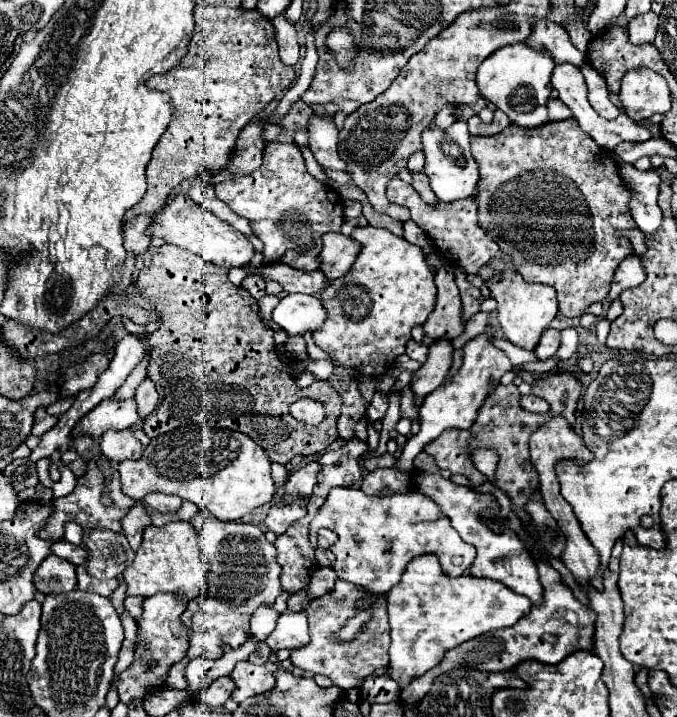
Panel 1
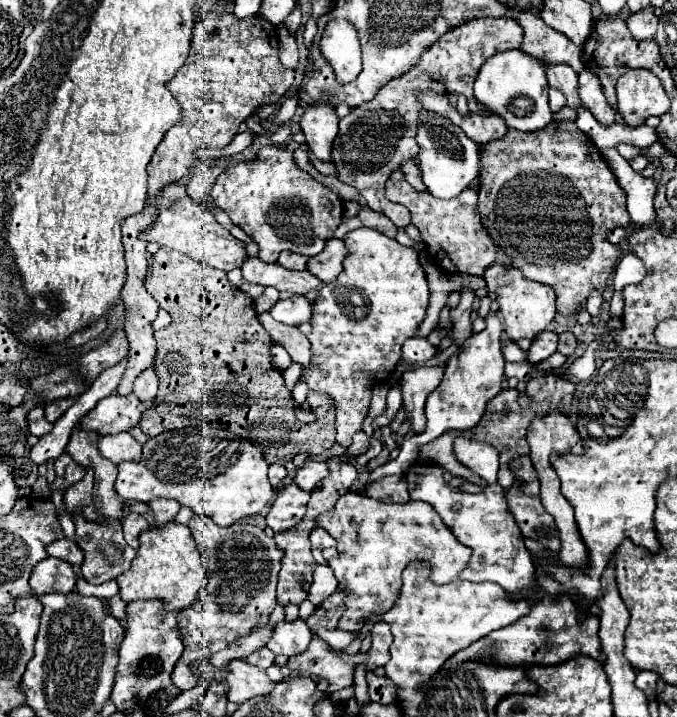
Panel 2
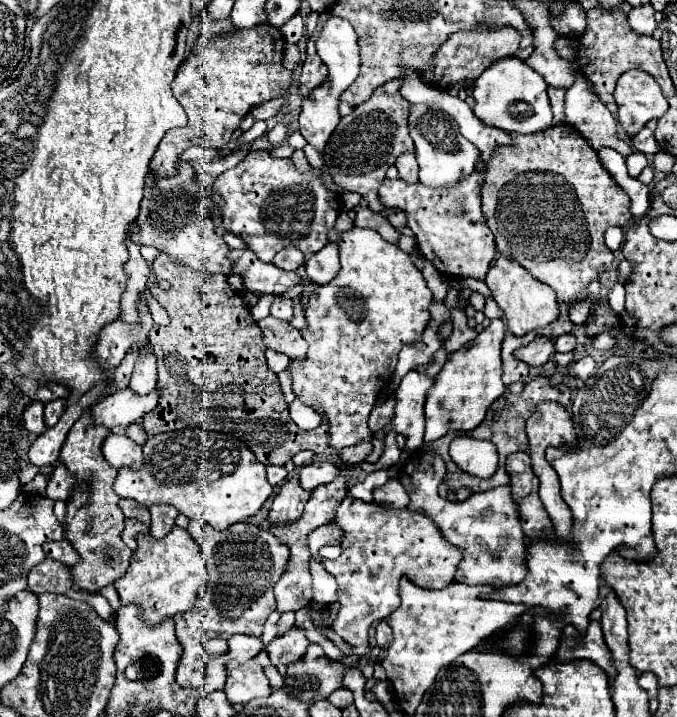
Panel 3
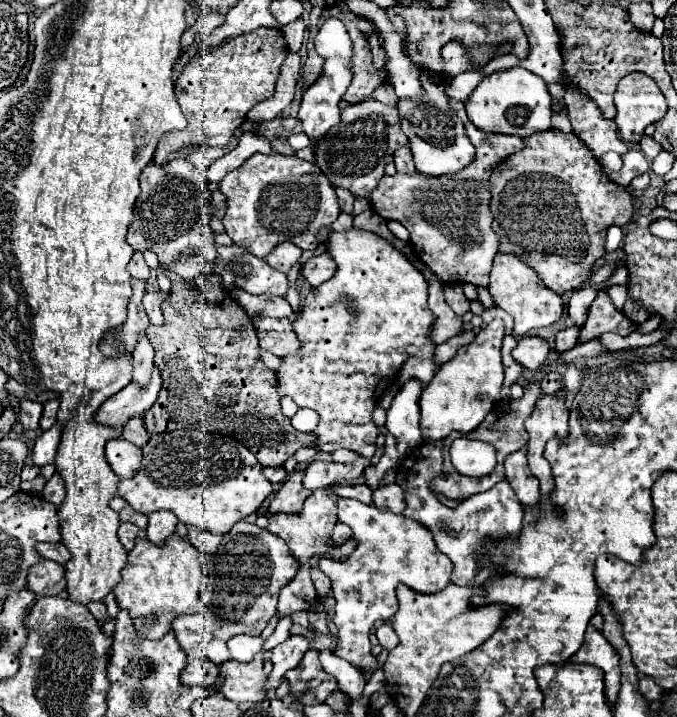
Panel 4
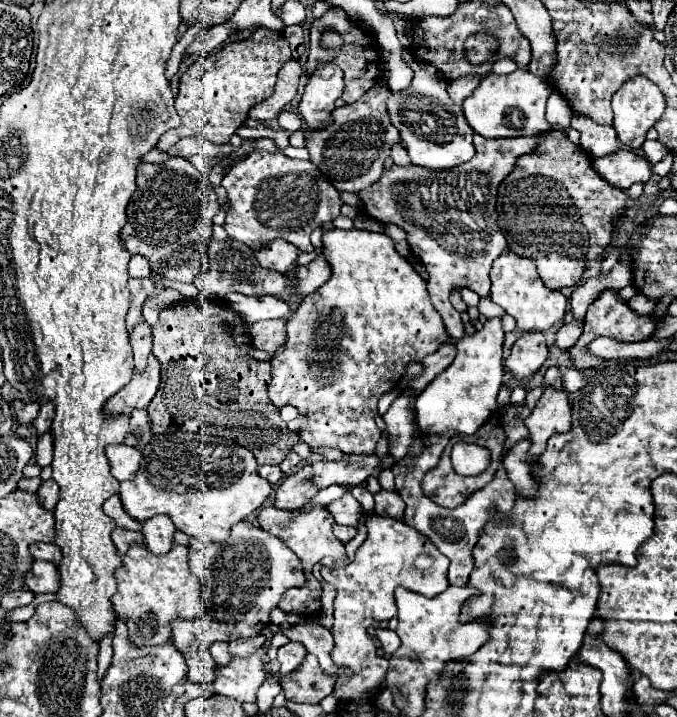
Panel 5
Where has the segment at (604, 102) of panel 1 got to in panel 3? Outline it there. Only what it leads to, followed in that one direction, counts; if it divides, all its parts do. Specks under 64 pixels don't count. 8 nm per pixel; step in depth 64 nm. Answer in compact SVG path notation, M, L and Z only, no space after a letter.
M576 74L574 84L566 90L566 120L596 152L598 148L614 148L624 156L632 154L632 148L618 138L614 116L592 92L592 84L584 74Z

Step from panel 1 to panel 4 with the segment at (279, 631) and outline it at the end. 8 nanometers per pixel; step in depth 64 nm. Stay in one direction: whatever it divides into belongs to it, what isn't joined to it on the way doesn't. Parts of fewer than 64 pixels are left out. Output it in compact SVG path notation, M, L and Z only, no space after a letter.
M290 636L284 644L276 646L270 652L272 654L272 662L274 662L274 670L268 676L268 684L264 684L266 700L274 700L276 698L276 688L282 684L284 674L300 664L300 660L306 654L306 650L308 650L308 640L304 636Z

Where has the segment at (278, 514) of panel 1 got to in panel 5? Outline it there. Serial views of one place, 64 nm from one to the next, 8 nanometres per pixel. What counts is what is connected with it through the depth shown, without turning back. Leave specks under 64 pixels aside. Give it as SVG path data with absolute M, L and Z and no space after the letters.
M306 464L294 474L286 476L282 486L276 490L274 506L282 510L296 510L302 508L316 492L318 488L312 484L312 466Z

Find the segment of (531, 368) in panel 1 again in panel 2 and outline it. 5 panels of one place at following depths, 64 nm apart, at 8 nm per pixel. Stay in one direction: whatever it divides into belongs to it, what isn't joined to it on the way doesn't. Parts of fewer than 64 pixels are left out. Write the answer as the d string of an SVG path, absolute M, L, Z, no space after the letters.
M554 352L548 360L544 360L542 364L538 364L536 368L538 370L550 370L550 368L562 368L564 366L564 362L566 362L566 356L564 354L560 354L560 352Z

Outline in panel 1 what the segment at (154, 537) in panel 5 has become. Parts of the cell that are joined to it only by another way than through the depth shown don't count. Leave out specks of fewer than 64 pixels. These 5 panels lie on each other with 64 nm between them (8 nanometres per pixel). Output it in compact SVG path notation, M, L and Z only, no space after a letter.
M148 494L144 498L144 502L148 506L152 506L154 510L158 510L160 514L168 514L168 512L176 512L182 504L182 500L178 496L168 496L168 494Z

